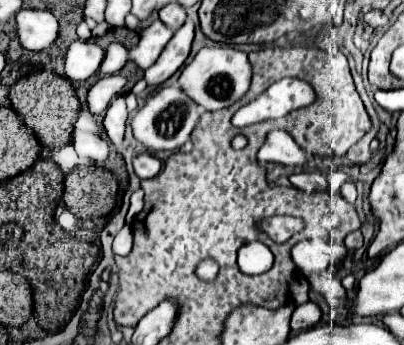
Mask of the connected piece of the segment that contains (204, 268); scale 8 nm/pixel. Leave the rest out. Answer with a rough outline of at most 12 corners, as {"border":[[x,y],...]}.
{"border":[[203,260],[197,266],[201,280],[213,280],[217,264],[213,260]]}

